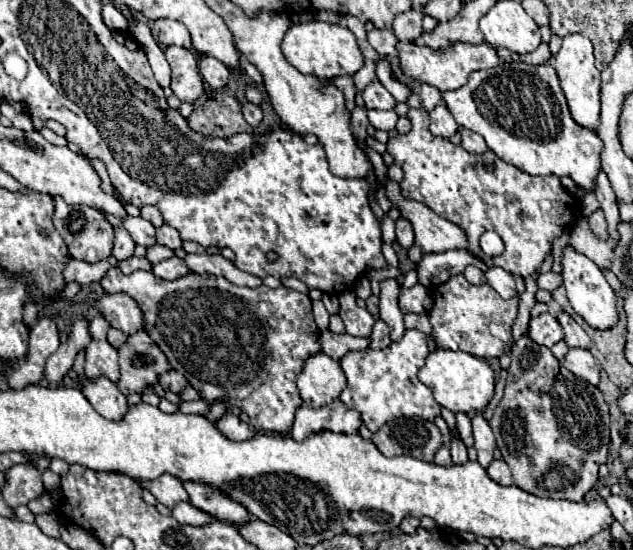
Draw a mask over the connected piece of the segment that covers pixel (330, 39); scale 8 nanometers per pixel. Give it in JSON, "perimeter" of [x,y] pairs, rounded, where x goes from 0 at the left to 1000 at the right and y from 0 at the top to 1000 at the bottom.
{"perimeter":[[[502,36],[461,44],[445,73],[445,98],[477,135],[490,135],[506,145],[521,145],[540,135],[559,135],[575,116],[562,69],[550,51],[540,51],[534,44],[502,40]]]}

